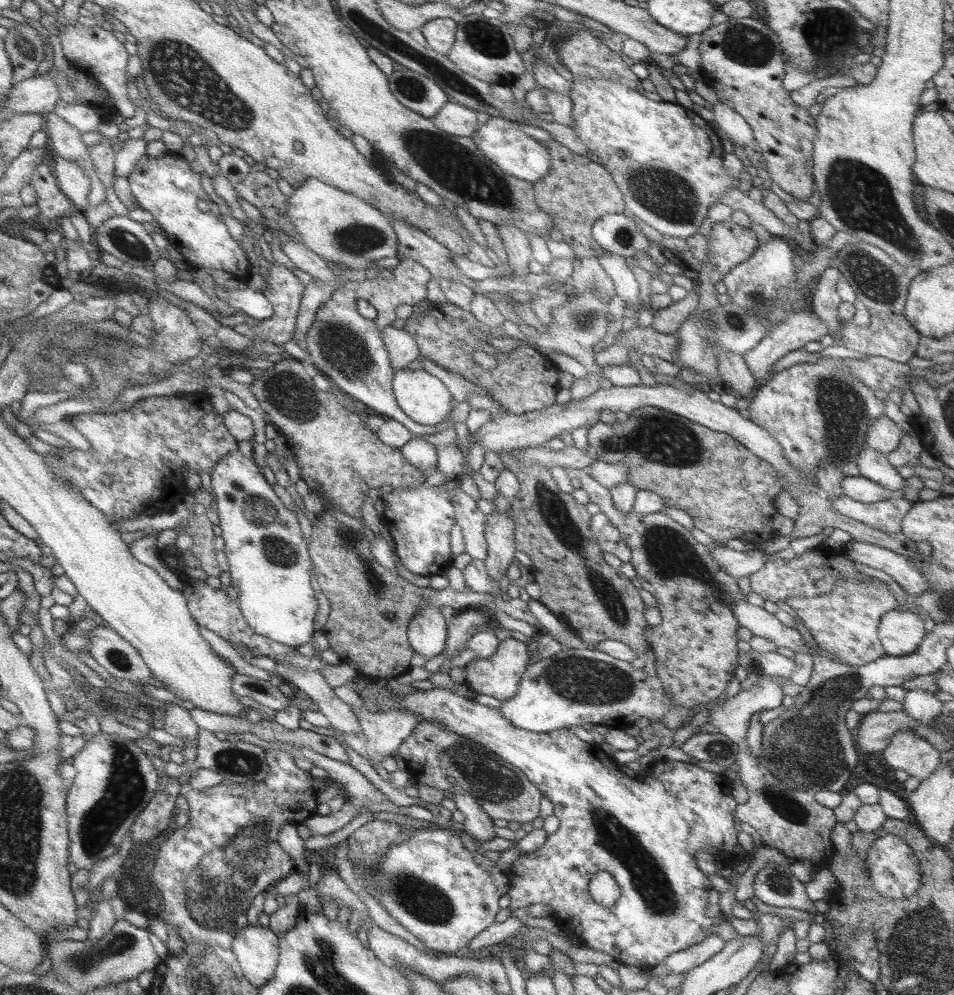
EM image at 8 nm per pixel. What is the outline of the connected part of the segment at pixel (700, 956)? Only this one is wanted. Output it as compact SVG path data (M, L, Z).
M709 934L705 940L689 946L681 952L671 954L667 960L663 960L663 964L667 966L667 970L671 974L681 974L681 972L687 972L687 970L703 964L707 958L717 954L723 948L723 944L725 942L721 938L717 938L715 934Z

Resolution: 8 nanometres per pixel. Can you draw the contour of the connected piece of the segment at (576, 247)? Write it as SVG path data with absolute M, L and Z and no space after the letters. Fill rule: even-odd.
M553 140L539 142L539 146L549 156L549 170L541 180L533 182L533 198L537 208L553 220L553 226L563 234L563 242L573 250L575 260L605 254L605 250L593 240L591 228L597 218L607 214L623 214L623 200L613 178L601 164L589 162L585 156L577 156Z

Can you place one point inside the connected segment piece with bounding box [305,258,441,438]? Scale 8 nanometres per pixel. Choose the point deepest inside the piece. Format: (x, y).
(343, 347)

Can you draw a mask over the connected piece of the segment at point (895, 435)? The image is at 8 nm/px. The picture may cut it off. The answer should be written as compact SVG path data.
M881 416L869 424L869 430L865 436L865 446L887 456L889 452L893 452L899 446L903 436L905 436L905 432L901 428L897 428L889 418Z

